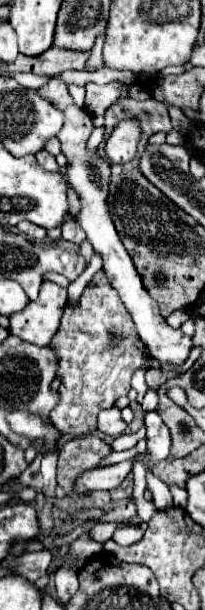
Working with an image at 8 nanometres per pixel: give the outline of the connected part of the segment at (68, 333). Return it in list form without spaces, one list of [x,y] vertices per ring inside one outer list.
[[[102,269],[92,277],[76,303],[66,303],[62,325],[50,347],[56,349],[56,377],[62,381],[58,389],[60,403],[52,409],[50,421],[60,433],[70,433],[74,437],[96,431],[98,411],[112,407],[118,397],[128,395],[134,371],[152,367],[150,357],[144,355],[144,343],[138,339],[128,309],[124,309],[116,289],[108,285]]]

